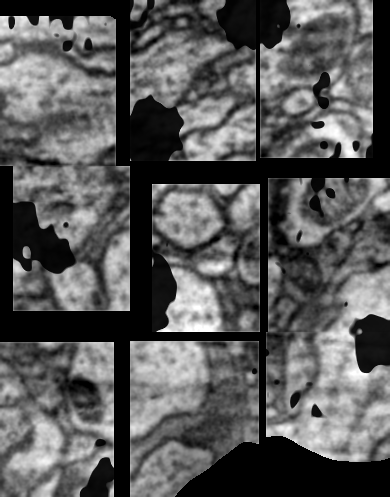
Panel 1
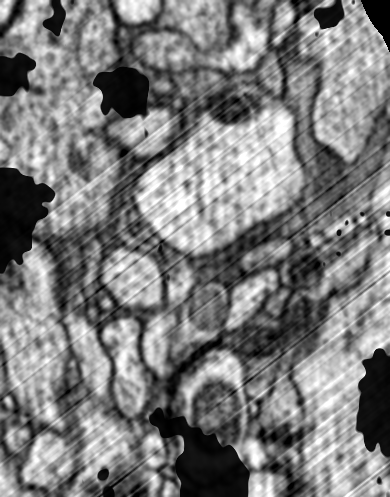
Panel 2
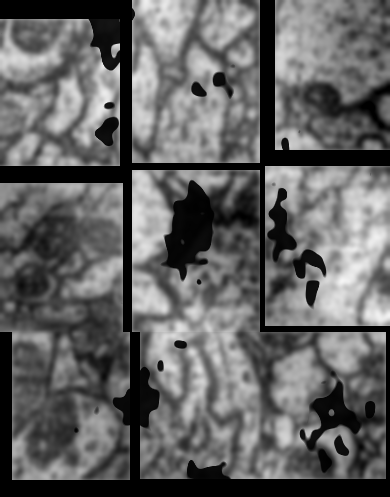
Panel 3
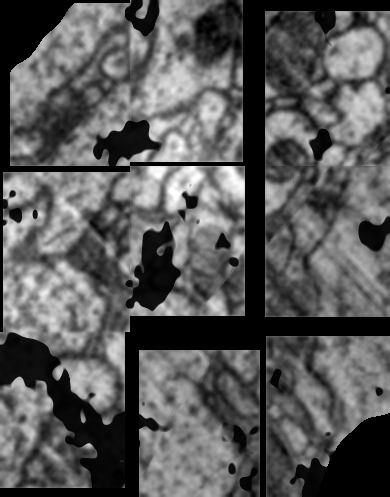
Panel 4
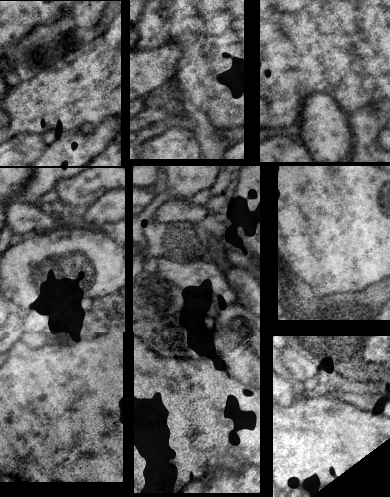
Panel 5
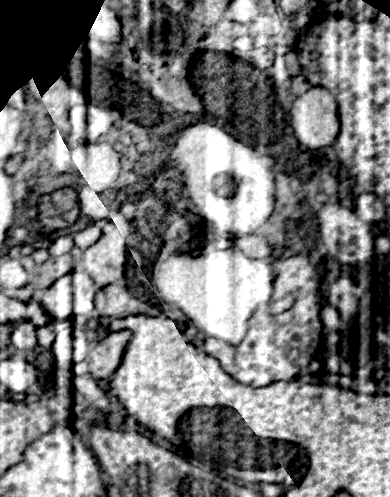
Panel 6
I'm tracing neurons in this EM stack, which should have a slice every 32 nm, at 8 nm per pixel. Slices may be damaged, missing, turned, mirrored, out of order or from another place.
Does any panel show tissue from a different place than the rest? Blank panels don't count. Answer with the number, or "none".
6

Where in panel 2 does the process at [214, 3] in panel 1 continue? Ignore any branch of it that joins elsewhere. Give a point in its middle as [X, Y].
[16, 439]

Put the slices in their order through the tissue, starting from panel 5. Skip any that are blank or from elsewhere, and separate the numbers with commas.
5, 4, 3, 2, 1

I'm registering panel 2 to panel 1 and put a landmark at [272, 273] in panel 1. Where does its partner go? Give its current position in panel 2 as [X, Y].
[240, 315]

